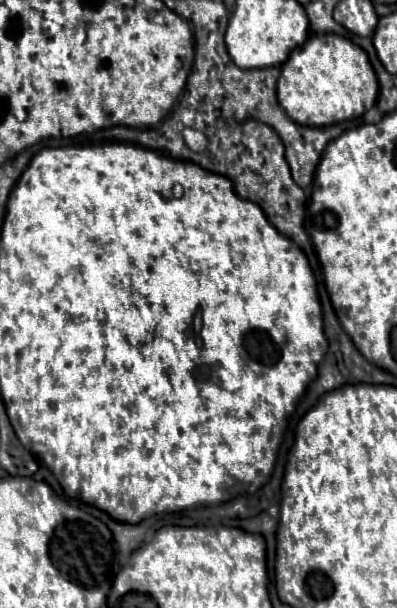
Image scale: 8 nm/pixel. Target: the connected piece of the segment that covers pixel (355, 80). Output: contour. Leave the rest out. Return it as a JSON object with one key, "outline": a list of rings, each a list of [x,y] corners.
{"outline":[[[325,33],[309,37],[289,53],[277,79],[277,99],[289,119],[305,127],[325,127],[361,117],[377,102],[377,76],[367,53],[349,39]]]}

